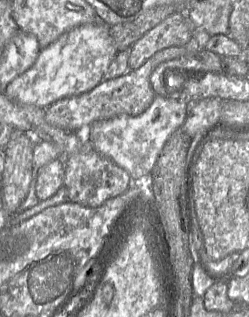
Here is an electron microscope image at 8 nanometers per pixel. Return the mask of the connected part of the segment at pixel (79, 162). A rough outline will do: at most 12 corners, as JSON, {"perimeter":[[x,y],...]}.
{"perimeter":[[91,144],[62,158],[68,202],[98,207],[130,175]]}

